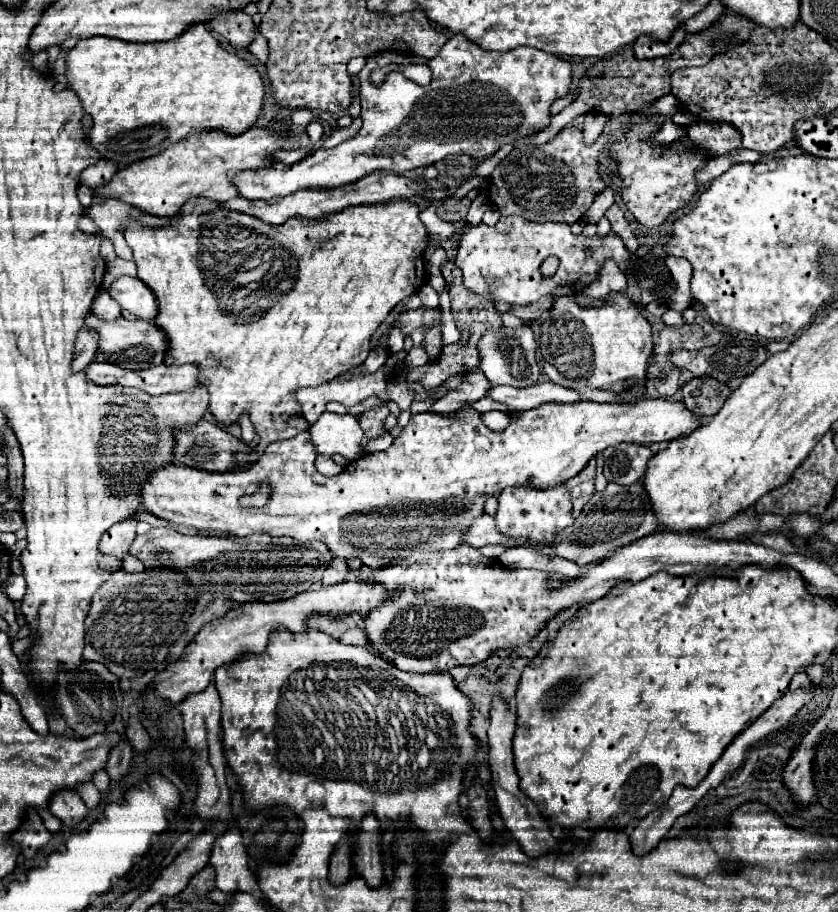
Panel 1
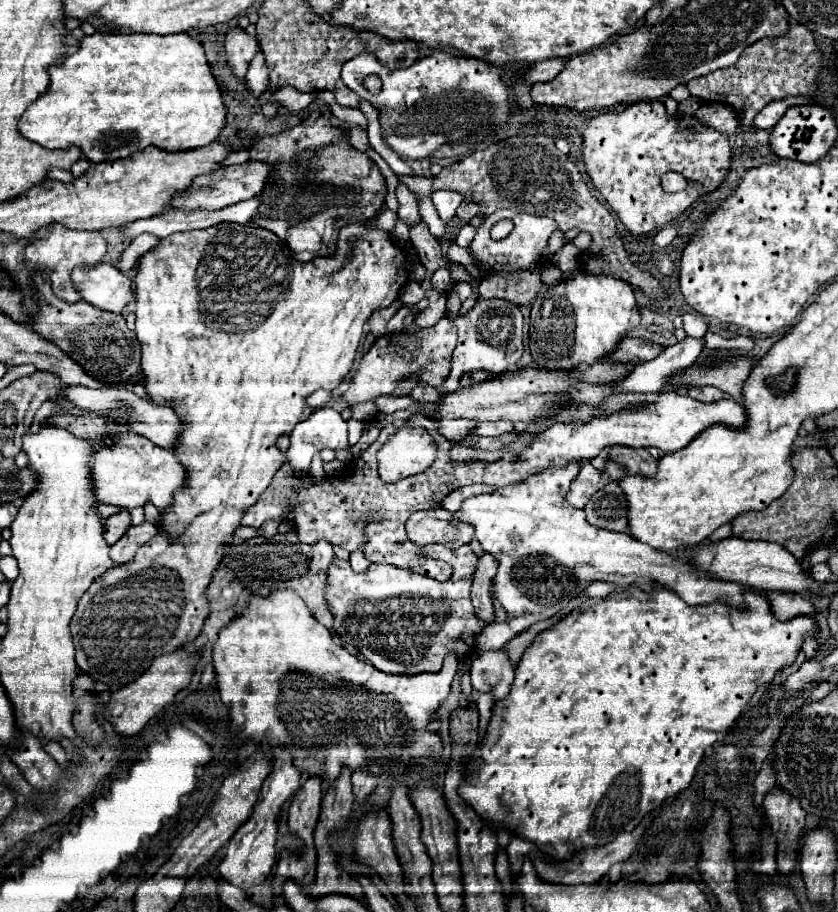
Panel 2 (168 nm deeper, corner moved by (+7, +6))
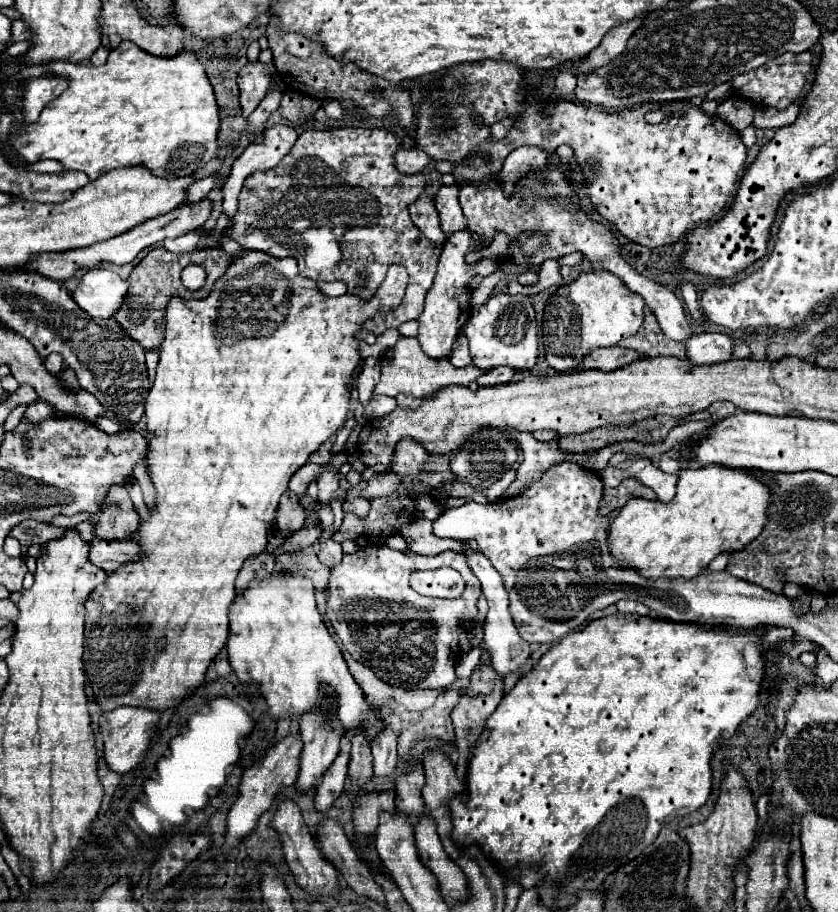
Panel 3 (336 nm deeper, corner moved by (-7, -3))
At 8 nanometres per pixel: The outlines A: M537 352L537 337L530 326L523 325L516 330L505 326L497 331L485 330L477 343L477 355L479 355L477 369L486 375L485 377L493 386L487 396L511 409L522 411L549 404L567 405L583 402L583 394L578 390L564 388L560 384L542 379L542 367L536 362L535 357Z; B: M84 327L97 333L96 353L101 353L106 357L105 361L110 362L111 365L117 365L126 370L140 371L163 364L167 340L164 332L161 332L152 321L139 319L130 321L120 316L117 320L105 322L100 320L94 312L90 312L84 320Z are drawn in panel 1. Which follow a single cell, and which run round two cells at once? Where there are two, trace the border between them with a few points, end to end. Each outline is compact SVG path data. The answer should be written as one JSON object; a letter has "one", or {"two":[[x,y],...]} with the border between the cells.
{"A":{"two":[[542,379],[523,387],[507,384],[493,386]]},"B":"one"}

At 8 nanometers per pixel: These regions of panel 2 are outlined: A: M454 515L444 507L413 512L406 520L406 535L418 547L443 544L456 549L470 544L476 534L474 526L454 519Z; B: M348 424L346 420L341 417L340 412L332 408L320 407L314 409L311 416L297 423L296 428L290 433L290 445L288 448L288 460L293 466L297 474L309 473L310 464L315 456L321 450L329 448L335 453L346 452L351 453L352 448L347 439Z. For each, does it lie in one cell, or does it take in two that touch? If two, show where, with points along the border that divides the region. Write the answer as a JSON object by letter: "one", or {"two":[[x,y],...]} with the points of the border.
{"A":"one","B":"one"}

